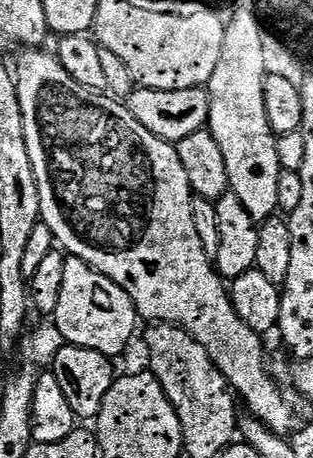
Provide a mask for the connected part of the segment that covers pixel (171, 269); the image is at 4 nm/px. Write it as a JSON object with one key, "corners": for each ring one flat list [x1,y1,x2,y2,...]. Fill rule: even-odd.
{"corners":[[53,52,24,54,18,69,16,65,16,80,19,91,18,98,22,104,22,122,26,125,24,135,28,147,28,159,34,168,34,178,38,181,41,224,46,225,48,231,52,231,55,242,69,256,84,259,84,263,88,263,88,267,92,267,100,276,119,285,126,292,127,302,132,306,133,312,135,309,146,320,146,323,169,323,185,329,193,341,204,347,204,351,210,356,212,363,226,378,226,384,230,386,231,390,241,400,242,397,246,400,246,405,250,408,249,416,261,421,263,425,267,425,273,433,290,435,294,429,294,409,286,402,285,395,278,390,277,383,270,378,270,373,266,370,266,357,262,354,263,338,256,331,252,331,252,327,248,327,248,323,244,323,244,319,240,319,240,315,234,313,234,305,230,301,227,286,224,284,223,278,218,276,217,268,212,264,211,254,209,257,205,247,202,246,202,237,198,234,197,223,194,222,194,205,190,202,192,190,188,183,188,175,178,158,177,148,171,142,152,135,152,131,148,131,142,123,136,120,121,100,115,99,105,92,102,92,103,94,93,93,92,90,86,89,90,87,75,81,72,75,68,75,68,71,64,71,64,67,58,62,58,58]]}

